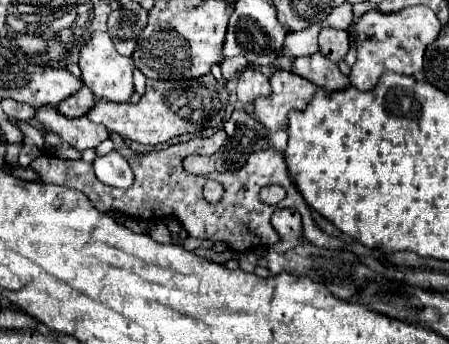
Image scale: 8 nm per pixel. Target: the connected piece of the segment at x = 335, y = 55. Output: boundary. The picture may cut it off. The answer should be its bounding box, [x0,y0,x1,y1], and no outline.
[318,27,350,63]

